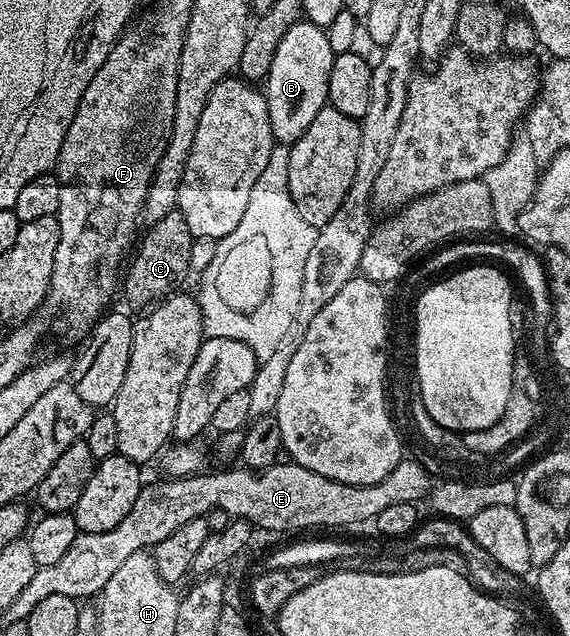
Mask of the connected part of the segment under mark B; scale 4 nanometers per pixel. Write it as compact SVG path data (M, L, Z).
M309 22L293 24L288 34L280 38L280 46L276 46L276 58L272 58L272 66L264 81L266 109L272 126L272 134L277 143L287 146L296 143L304 134L304 130L312 126L312 118L316 118L316 114L320 114L320 110L327 107L328 74L332 74L332 62L335 55L326 37L326 29L317 28L315 24Z

